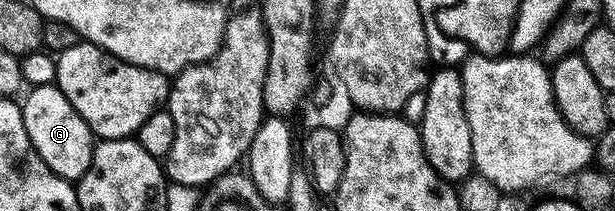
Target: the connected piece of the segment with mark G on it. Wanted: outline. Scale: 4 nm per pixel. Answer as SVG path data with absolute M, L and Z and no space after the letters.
M56 83L39 84L30 87L20 101L23 126L27 126L29 144L35 146L39 158L47 162L49 169L70 182L81 179L81 175L91 166L95 137L93 132L79 118L79 110L67 102L67 94L57 88Z

